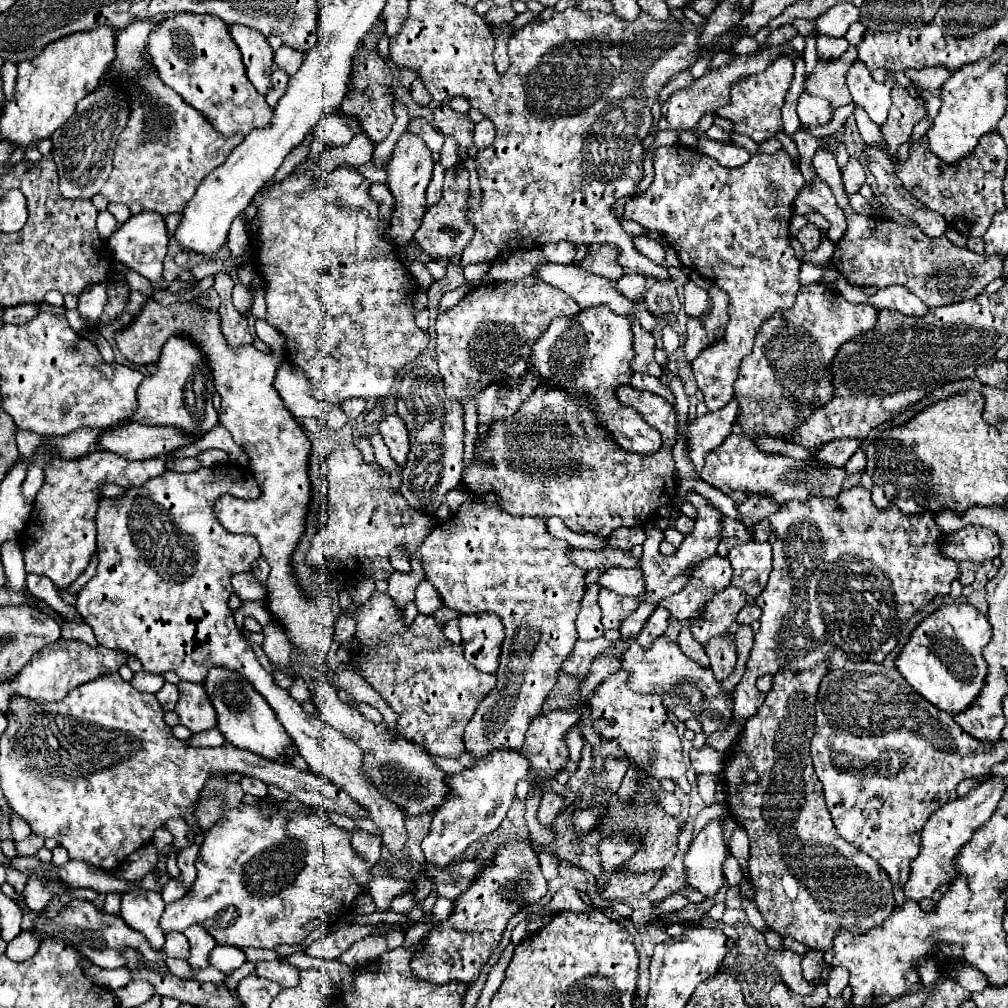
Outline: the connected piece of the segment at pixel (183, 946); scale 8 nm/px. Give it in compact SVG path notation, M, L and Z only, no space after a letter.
M168 932L166 934L166 944L164 944L164 952L172 958L184 958L188 956L188 940L184 934L180 932Z

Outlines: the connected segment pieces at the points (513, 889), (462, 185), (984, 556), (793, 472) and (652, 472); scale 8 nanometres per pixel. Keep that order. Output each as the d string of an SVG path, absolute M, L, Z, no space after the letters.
M508 842L498 846L490 864L480 870L472 884L454 900L452 914L444 922L434 924L422 940L424 946L410 960L414 978L432 984L460 982L470 986L478 980L482 966L498 948L510 918L520 908L538 902L546 892L548 884L530 842Z
M458 164L458 166L454 166L452 170L446 172L446 180L444 180L444 190L442 190L440 202L428 208L420 228L414 234L414 242L418 244L418 248L422 252L426 252L432 258L454 258L470 244L470 240L474 236L474 226L466 218L466 214L468 214L468 198L470 198L468 170L464 168L464 164Z
M964 526L962 530L948 534L948 544L944 544L944 556L960 562L986 562L998 558L1002 542L996 532L984 526Z
M730 434L728 440L706 456L700 478L722 490L736 504L742 504L752 494L768 496L778 504L786 504L790 500L808 500L810 496L838 498L846 480L846 470L820 460L794 460L790 456L770 454L752 444L744 434Z
M624 386L616 394L622 404L638 408L640 416L662 434L662 448L656 454L636 456L630 452L620 452L620 448L612 444L612 440L608 442L608 434L596 424L596 412L592 412L592 408L570 404L572 400L566 400L560 388L536 388L512 418L500 424L492 424L492 436L488 436L488 444L482 444L482 440L478 442L476 454L490 452L494 466L484 468L484 464L474 462L462 478L466 488L472 490L476 498L492 502L512 516L542 516L544 520L550 516L558 516L572 532L580 534L590 532L606 538L620 526L646 524L658 508L668 506L676 498L672 460L672 446L676 444L676 412L674 406L662 396L646 390Z

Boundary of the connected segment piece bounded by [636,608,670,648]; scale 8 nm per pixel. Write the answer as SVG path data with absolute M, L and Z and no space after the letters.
M656 608L656 612L650 616L650 620L644 624L640 636L636 638L638 644L640 644L642 648L650 648L652 642L666 632L666 628L668 628L668 618L670 618L670 612L668 612L666 608Z

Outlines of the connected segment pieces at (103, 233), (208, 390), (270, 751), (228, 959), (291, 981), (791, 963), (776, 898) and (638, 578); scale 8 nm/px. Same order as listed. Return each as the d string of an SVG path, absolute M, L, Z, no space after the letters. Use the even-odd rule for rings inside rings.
M102 210L100 214L98 214L98 220L96 220L96 226L98 226L98 232L100 232L100 238L102 240L108 240L110 236L112 236L112 232L116 230L116 226L118 226L118 222L116 222L116 218L108 212L108 210Z
M174 334L166 340L156 362L156 372L148 374L138 386L138 408L124 422L148 426L174 426L194 436L204 436L218 422L218 412L212 406L214 376L206 362L206 354L184 334Z
M214 666L208 670L208 676L204 678L204 688L206 694L210 696L212 706L218 712L218 730L232 746L250 750L258 756L264 756L268 760L278 760L278 762L284 762L284 756L292 756L296 752L294 744L290 742L290 736L286 736L286 730L278 722L274 710L244 676L228 668Z
M216 946L210 954L210 960L212 960L212 966L230 974L234 972L236 968L240 968L244 962L246 962L246 956L240 948L234 948L234 946Z
M256 962L256 976L278 982L282 988L294 988L300 982L298 968L288 962Z
M768 950L768 958L766 958L772 966L778 968L778 972L782 974L782 980L788 984L790 992L800 994L800 996L808 996L814 990L814 984L808 984L802 976L802 956L792 952L792 950Z
M816 666L814 670L792 674L780 672L774 676L774 688L766 696L764 704L758 708L756 716L748 718L744 730L740 732L738 744L732 748L730 758L724 762L722 778L728 794L730 816L746 830L750 836L750 860L748 870L752 876L756 892L756 908L768 926L782 938L792 936L808 948L818 948L822 952L832 948L832 940L838 930L848 930L852 934L864 934L870 928L880 926L894 910L892 882L888 874L868 858L858 848L842 840L832 824L830 812L824 802L824 792L820 780L812 772L810 760L810 740L814 732L814 700L816 688L824 678L826 668ZM748 770L758 772L760 782L744 784L744 774ZM792 878L792 884L786 882Z
M610 568L598 578L598 584L620 596L640 596L644 592L644 578L640 568Z

